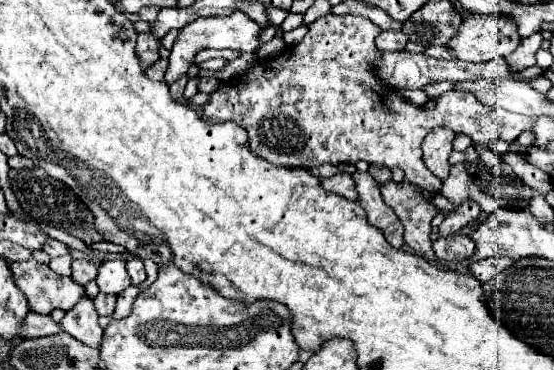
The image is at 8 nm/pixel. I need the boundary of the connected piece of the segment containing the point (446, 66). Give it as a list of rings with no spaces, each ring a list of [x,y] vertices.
[[[381,51],[381,61],[375,65],[377,77],[385,81],[385,85],[393,89],[423,89],[431,81],[467,81],[467,79],[515,79],[515,73],[509,69],[505,57],[497,57],[487,63],[463,63],[457,59],[433,59],[423,53],[385,53]]]

